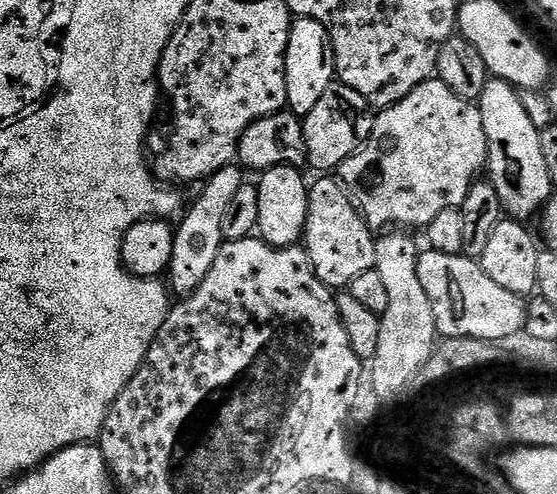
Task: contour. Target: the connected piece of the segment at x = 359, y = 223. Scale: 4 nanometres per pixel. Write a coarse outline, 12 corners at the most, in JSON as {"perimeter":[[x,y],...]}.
{"perimeter":[[336,177],[308,188],[302,246],[327,287],[376,269],[377,236]]}

